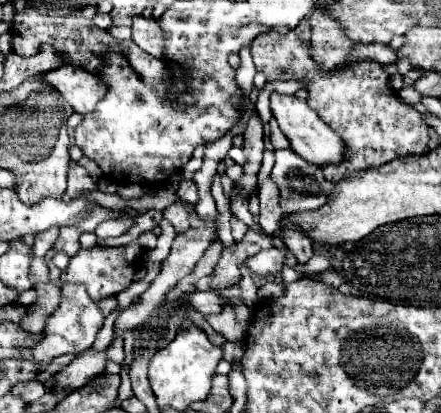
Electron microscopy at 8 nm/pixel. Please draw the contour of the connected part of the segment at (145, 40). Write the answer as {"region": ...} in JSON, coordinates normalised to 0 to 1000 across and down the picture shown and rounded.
{"region":[[[306,44],[297,73],[302,73],[302,102],[320,121],[338,126],[351,140],[370,140],[370,131],[374,131],[374,87],[370,87],[370,73],[361,63],[338,63],[329,53],[329,44]]]}

